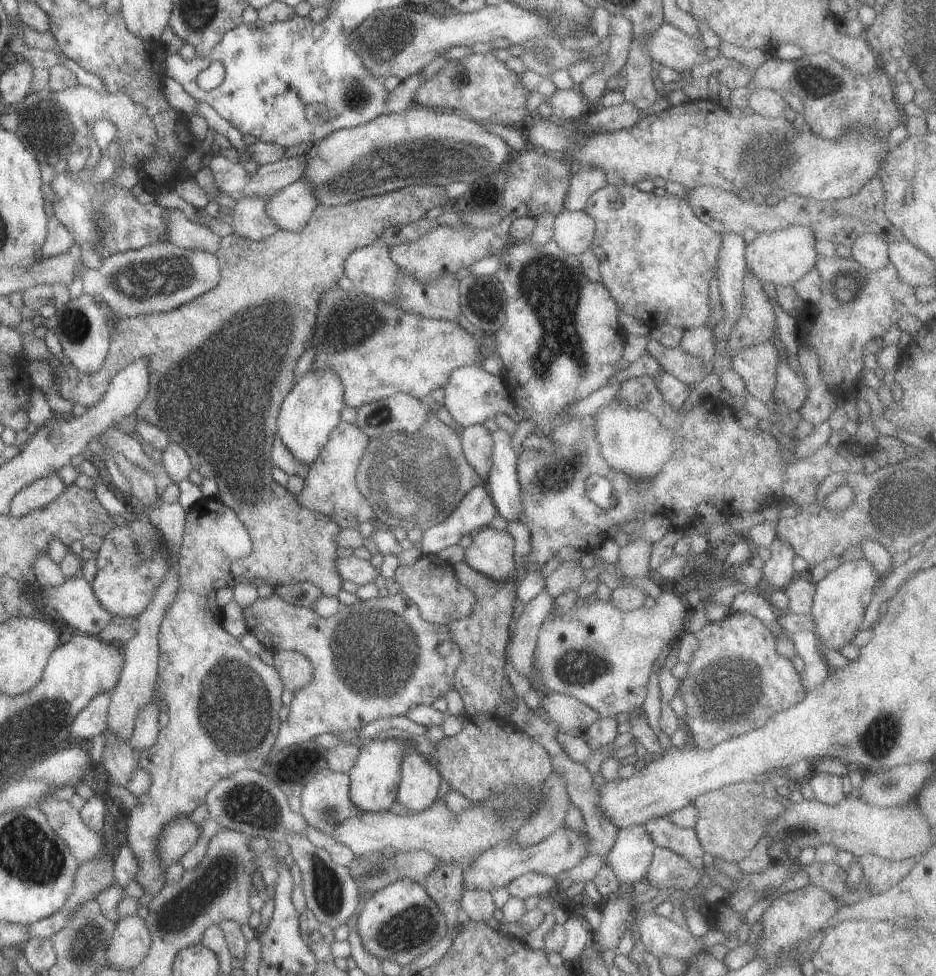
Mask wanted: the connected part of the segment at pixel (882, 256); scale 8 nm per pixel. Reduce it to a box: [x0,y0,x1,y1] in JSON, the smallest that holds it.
[847,234,888,271]

